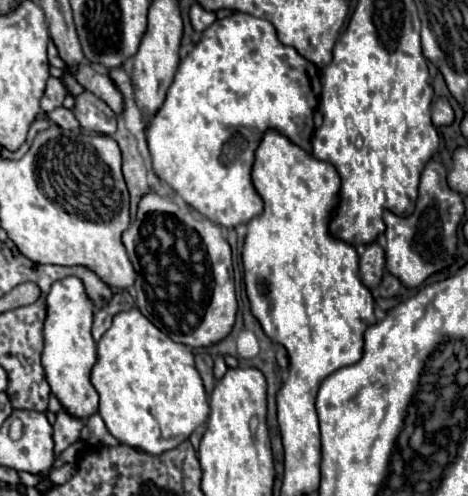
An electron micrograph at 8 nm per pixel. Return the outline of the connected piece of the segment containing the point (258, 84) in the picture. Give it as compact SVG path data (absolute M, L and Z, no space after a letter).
M231 13L229 17L223 17L223 19L217 19L209 29L203 31L199 43L195 45L195 49L187 55L187 59L181 61L177 73L175 73L175 79L171 83L171 87L167 89L167 97L163 101L163 105L159 107L159 111L149 119L149 125L147 125L147 149L149 149L149 155L151 155L151 163L153 163L153 171L157 173L157 177L167 183L177 195L181 195L181 199L191 205L193 209L197 209L199 213L203 213L207 219L215 221L217 225L221 227L227 227L227 229L233 229L241 223L249 223L253 217L259 217L263 213L263 201L261 197L257 195L253 183L251 183L251 165L253 165L253 153L265 133L267 127L271 129L277 129L281 131L283 135L287 135L293 143L301 145L303 149L311 151L311 135L313 135L313 109L317 107L319 103L319 95L321 95L321 83L319 83L319 69L309 63L307 59L303 59L295 49L283 45L279 39L277 39L277 33L275 33L275 27L269 23L269 21L263 21L259 17L253 17L253 15L247 15L247 13Z

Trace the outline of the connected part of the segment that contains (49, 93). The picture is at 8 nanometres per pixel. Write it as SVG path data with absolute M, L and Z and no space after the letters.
M49 79L45 95L41 99L41 109L45 113L51 113L53 109L63 105L65 97L67 97L67 85L63 83L63 79Z

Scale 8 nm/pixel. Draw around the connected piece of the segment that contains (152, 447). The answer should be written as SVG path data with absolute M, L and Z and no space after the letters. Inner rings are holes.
M135 307L117 313L111 327L97 343L97 363L91 371L91 383L99 393L99 415L103 417L109 433L119 443L139 447L149 455L159 455L177 447L181 441L189 439L189 435L209 417L207 393L197 373L193 351L181 343L171 341Z

